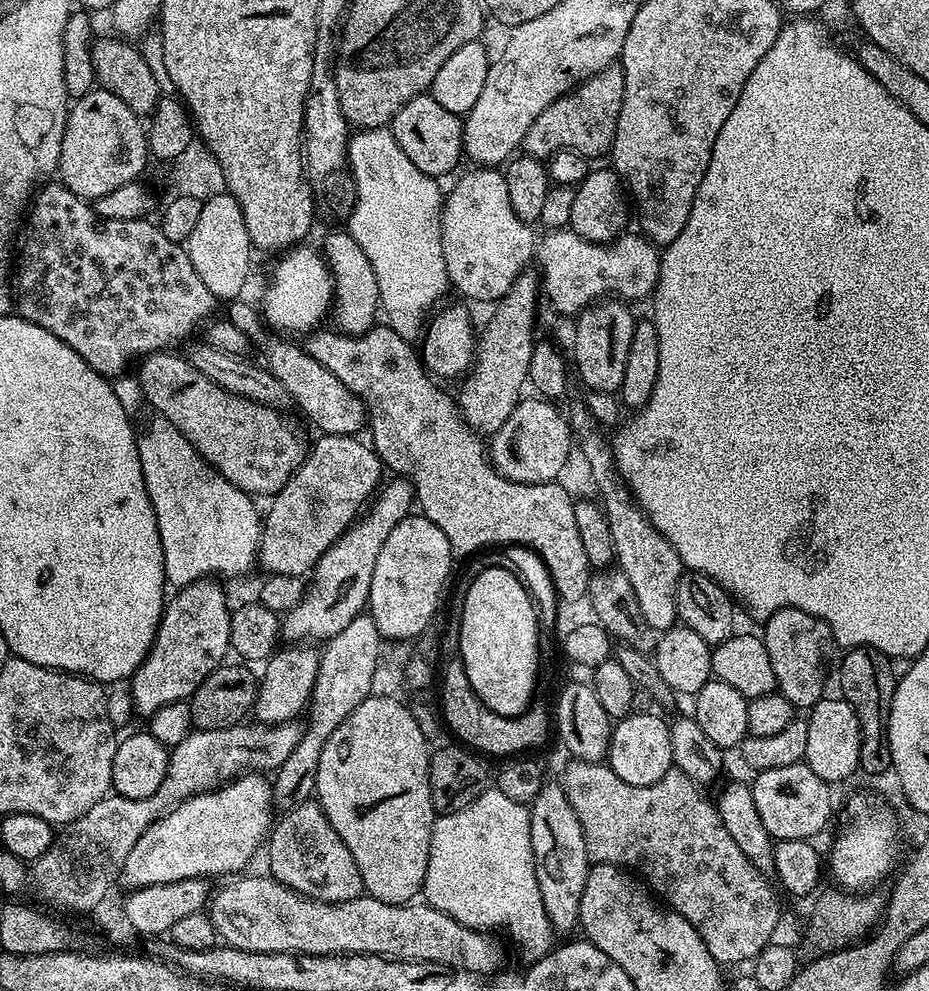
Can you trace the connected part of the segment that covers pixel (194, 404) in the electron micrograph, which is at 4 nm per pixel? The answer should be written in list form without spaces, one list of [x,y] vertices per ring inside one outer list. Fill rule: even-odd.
[[[172,350],[152,352],[139,361],[140,369],[135,369],[134,375],[140,386],[143,403],[149,404],[155,415],[165,416],[195,446],[198,455],[235,488],[241,488],[256,498],[268,498],[280,492],[282,486],[286,486],[286,482],[304,463],[306,444],[304,448],[304,436],[299,426],[279,408],[259,404],[257,400],[247,400],[244,396],[218,387],[210,382],[210,378],[206,378],[206,374],[194,370],[194,366],[183,355],[176,354]]]

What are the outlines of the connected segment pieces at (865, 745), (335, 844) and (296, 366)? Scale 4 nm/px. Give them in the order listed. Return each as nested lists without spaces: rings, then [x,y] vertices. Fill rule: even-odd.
[[[849,648],[843,655],[839,695],[851,706],[860,723],[859,771],[868,776],[880,776],[884,771],[887,773],[892,766],[886,725],[898,676],[897,673],[892,673],[893,661],[873,648]]]
[[[315,799],[300,801],[281,816],[284,817],[275,821],[266,841],[267,871],[273,880],[285,884],[298,894],[327,904],[350,902],[365,895],[362,874],[358,874],[358,862],[354,862],[354,854],[346,850],[346,842],[338,838],[338,830],[330,826]]]
[[[286,338],[276,339],[280,340],[272,340],[266,346],[266,367],[290,394],[295,407],[299,407],[323,435],[357,435],[366,422],[361,400],[344,383],[338,381],[330,370],[306,354],[303,347],[286,341],[289,340]]]

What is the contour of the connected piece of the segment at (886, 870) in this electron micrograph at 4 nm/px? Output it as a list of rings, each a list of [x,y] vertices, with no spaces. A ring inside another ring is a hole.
[[[856,796],[849,802],[848,812],[849,816],[841,822],[840,833],[832,844],[832,853],[829,856],[827,853],[826,864],[830,876],[832,872],[841,889],[860,894],[872,889],[870,887],[876,880],[893,875],[897,867],[896,855],[900,852],[900,824],[891,806],[884,800],[872,800],[867,804],[862,797]]]

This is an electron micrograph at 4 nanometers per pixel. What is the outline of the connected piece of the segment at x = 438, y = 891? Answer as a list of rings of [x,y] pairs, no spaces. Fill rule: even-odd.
[[[495,786],[489,787],[478,798],[474,798],[474,802],[470,802],[470,806],[466,806],[466,810],[458,810],[454,814],[446,814],[445,816],[437,815],[433,819],[432,833],[430,834],[430,858],[426,866],[426,878],[424,879],[422,896],[431,908],[442,910],[442,914],[450,914],[450,918],[462,922],[462,926],[476,928],[479,932],[487,933],[491,933],[492,928],[501,928],[520,947],[520,952],[524,956],[539,958],[545,956],[547,952],[551,952],[554,947],[554,941],[552,941],[554,929],[550,918],[546,914],[546,906],[542,906],[542,890],[538,890],[538,878],[534,874],[534,850],[530,846],[529,805],[519,804],[511,798],[506,798],[505,794],[500,793]]]

